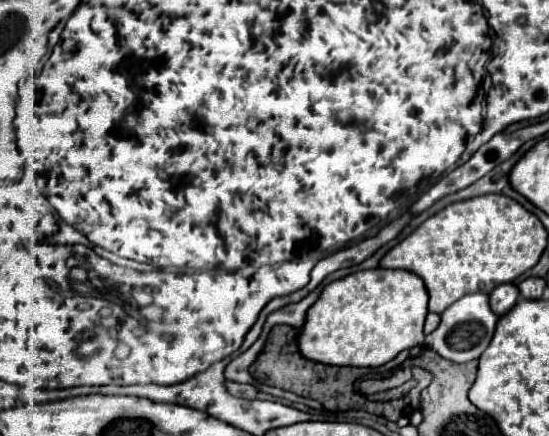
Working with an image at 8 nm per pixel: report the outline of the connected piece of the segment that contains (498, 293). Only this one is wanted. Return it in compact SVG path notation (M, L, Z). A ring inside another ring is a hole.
M513 283L497 285L491 293L491 309L495 315L507 313L519 299L519 289Z

